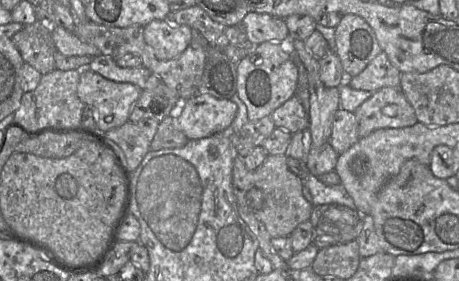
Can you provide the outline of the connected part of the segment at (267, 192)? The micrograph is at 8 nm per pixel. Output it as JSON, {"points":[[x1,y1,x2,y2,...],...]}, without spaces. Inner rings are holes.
{"points":[[236,155,233,161,232,183,237,204,253,214,266,227,272,238,288,237,302,222,310,219,313,204,303,196,303,181,291,172,287,166,287,155,268,155,264,162,256,169,249,170,241,157]]}

